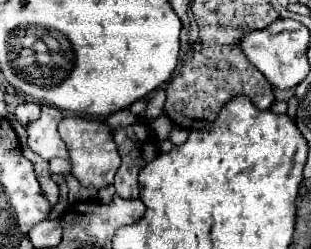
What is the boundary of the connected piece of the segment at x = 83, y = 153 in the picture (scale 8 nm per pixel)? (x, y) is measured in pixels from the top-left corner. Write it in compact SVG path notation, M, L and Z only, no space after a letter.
M63 117L59 123L59 133L69 149L71 175L81 185L95 187L95 189L113 185L113 177L121 165L121 157L119 157L115 141L113 141L113 129L105 121L87 119L87 117Z

